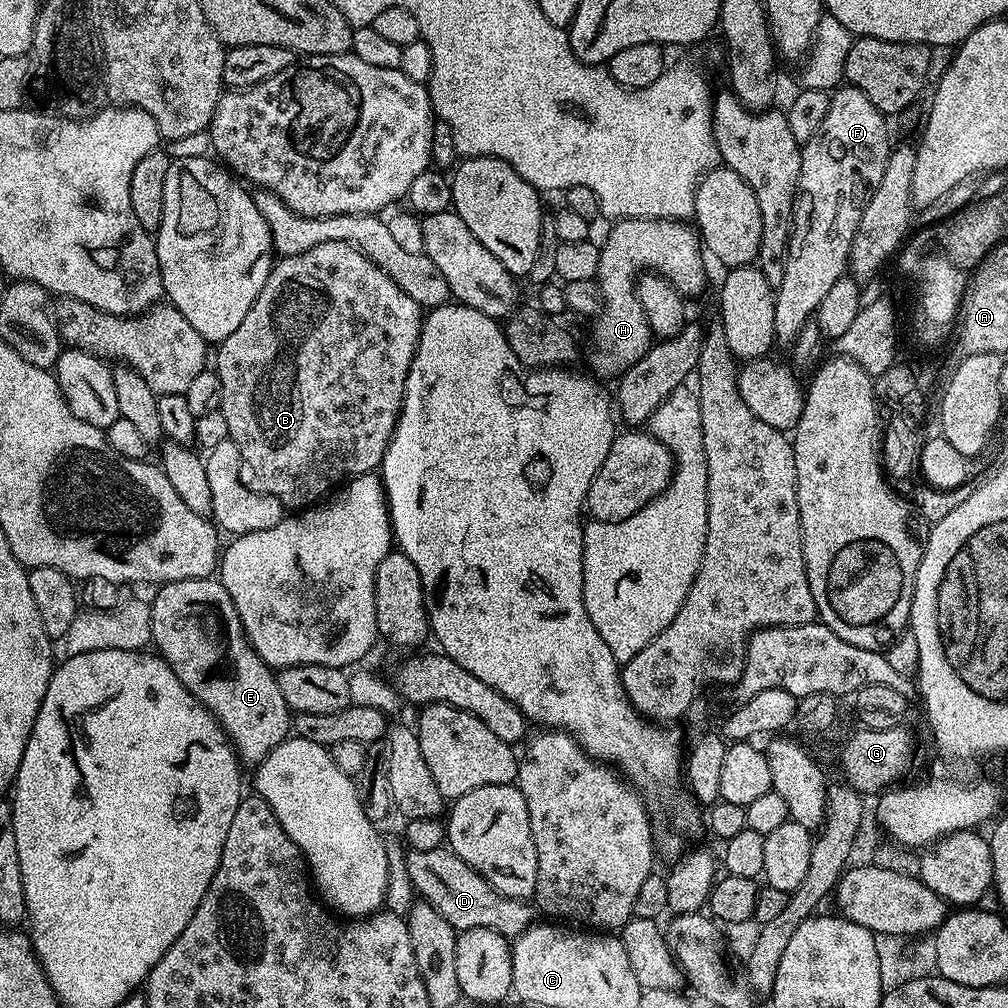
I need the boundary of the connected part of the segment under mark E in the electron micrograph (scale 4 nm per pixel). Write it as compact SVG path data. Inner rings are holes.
M219 579L169 580L157 588L160 589L157 590L156 597L150 600L152 644L155 651L170 665L174 675L188 689L188 693L215 716L231 740L232 747L236 749L237 757L245 765L259 765L274 748L289 739L292 726L293 713L286 698L282 698L282 690L278 690L276 672L264 663L264 659L249 644L238 618L238 610ZM208 644L212 647L212 653L204 652Z

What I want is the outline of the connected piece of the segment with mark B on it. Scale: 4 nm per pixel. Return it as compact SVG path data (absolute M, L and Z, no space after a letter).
M331 240L305 252L277 259L273 263L268 281L250 306L249 313L242 319L242 324L218 344L220 353L217 356L215 353L214 356L214 371L222 382L222 398L218 410L226 418L228 439L238 446L241 461L246 465L247 471L249 468L260 479L259 487L278 496L285 509L303 510L315 505L318 498L331 493L345 478L375 473L384 460L384 451L388 449L388 441L392 439L392 431L396 428L396 419L400 417L404 386L410 362L416 353L416 343L420 340L421 327L420 304L414 302L410 294L402 291L371 258L353 244Z

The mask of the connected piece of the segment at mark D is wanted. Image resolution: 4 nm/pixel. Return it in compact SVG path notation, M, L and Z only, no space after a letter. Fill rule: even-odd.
M447 847L407 853L412 887L423 903L434 906L457 933L471 928L490 928L509 938L520 936L534 923L533 905L527 899L503 896L482 874L478 874L458 854Z

